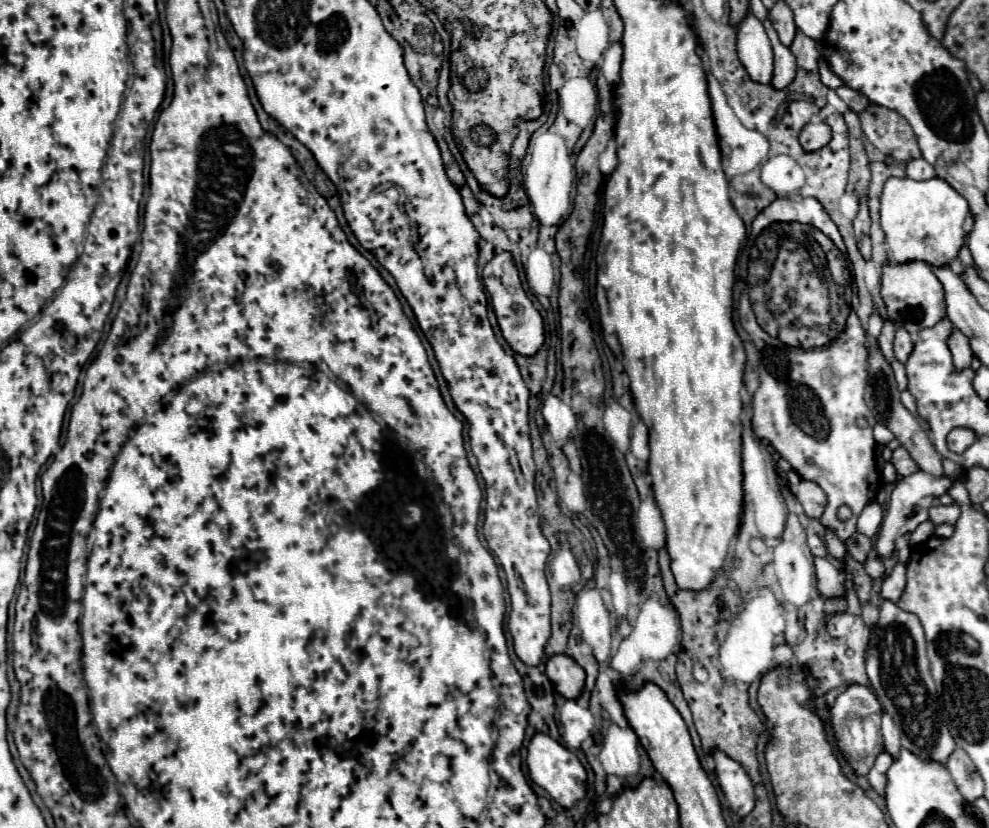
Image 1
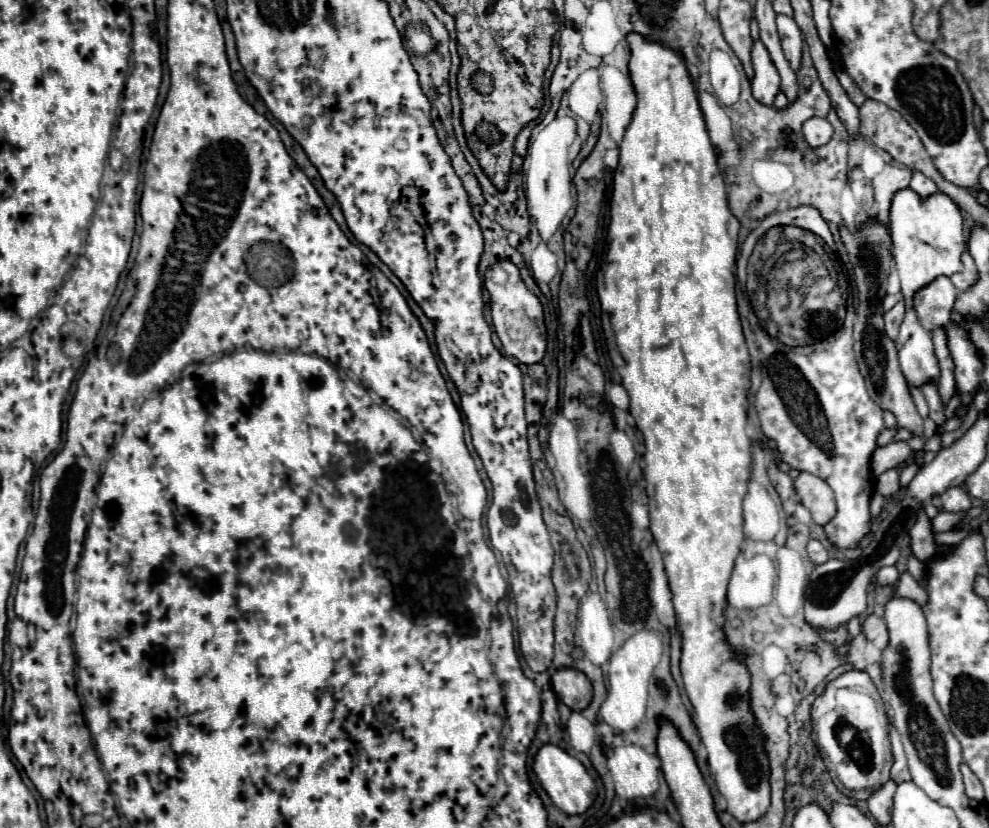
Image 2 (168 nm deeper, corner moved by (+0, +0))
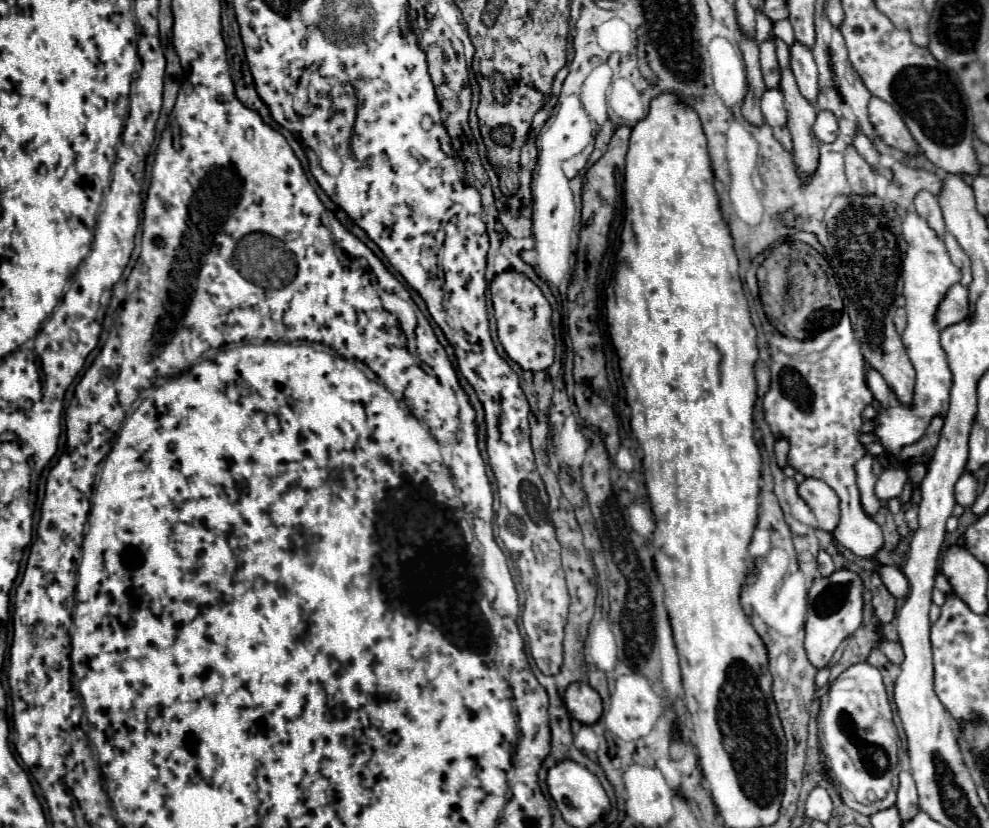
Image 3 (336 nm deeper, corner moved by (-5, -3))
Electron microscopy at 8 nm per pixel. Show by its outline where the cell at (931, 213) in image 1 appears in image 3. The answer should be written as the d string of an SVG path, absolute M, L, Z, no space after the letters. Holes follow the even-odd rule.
M909 212L903 222L903 236L907 240L907 252L903 260L903 296L907 300L905 312L907 312L907 328L901 334L903 346L909 354L909 360L917 372L915 380L915 392L911 406L893 404L889 408L879 408L875 420L877 426L873 428L873 434L877 436L877 442L885 448L887 454L899 456L901 448L917 442L931 418L945 416L945 410L949 408L949 390L951 390L951 370L947 366L947 356L939 344L939 330L935 324L935 314L945 298L947 290L959 282L959 270L953 266L943 240L929 230L927 222L917 214Z

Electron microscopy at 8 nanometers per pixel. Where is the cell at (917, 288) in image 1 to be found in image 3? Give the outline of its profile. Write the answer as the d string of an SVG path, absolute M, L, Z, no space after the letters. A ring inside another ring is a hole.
M961 284L951 286L937 310L937 324L941 328L963 322L969 316L969 290Z

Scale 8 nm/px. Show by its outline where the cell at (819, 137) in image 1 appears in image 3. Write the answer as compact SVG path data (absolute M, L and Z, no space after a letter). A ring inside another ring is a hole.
M821 110L817 112L817 120L813 124L813 132L821 142L833 142L839 134L839 126L837 126L837 116L829 110Z

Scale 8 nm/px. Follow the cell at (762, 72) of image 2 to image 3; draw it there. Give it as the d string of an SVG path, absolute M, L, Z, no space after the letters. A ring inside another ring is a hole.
M765 90L761 98L761 110L765 116L765 122L771 128L785 128L787 126L787 110L781 98L781 90Z

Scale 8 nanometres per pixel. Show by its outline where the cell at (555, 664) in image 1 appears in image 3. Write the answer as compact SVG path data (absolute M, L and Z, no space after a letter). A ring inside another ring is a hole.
M575 682L567 688L565 706L569 708L569 714L575 720L579 720L581 724L587 724L587 726L595 724L603 712L601 696L587 682Z

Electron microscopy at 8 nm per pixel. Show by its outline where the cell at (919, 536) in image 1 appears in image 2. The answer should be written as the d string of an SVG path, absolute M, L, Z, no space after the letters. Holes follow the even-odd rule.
M940 511L934 519L932 519L932 531L950 531L952 527L956 527L956 523L964 517L964 513L960 515L948 515L944 511Z

